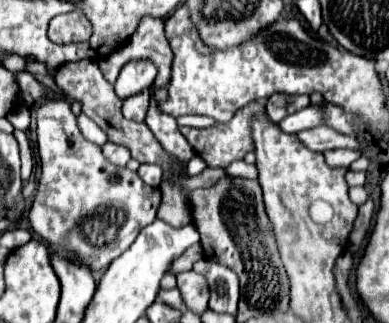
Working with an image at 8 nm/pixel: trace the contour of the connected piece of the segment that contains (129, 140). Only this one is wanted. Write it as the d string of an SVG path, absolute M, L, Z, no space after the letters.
M82 59L82 61L74 61L74 63L66 63L58 69L56 73L56 83L64 89L66 99L70 101L82 101L84 105L84 115L88 115L92 121L96 121L106 133L108 133L108 141L124 145L130 149L132 157L138 159L140 163L158 163L160 167L166 167L168 163L168 155L164 153L164 149L160 147L160 143L156 141L154 133L148 129L146 123L136 123L136 121L128 121L122 117L122 99L116 97L114 93L114 85L110 85L104 75L100 73L98 65L90 59Z

